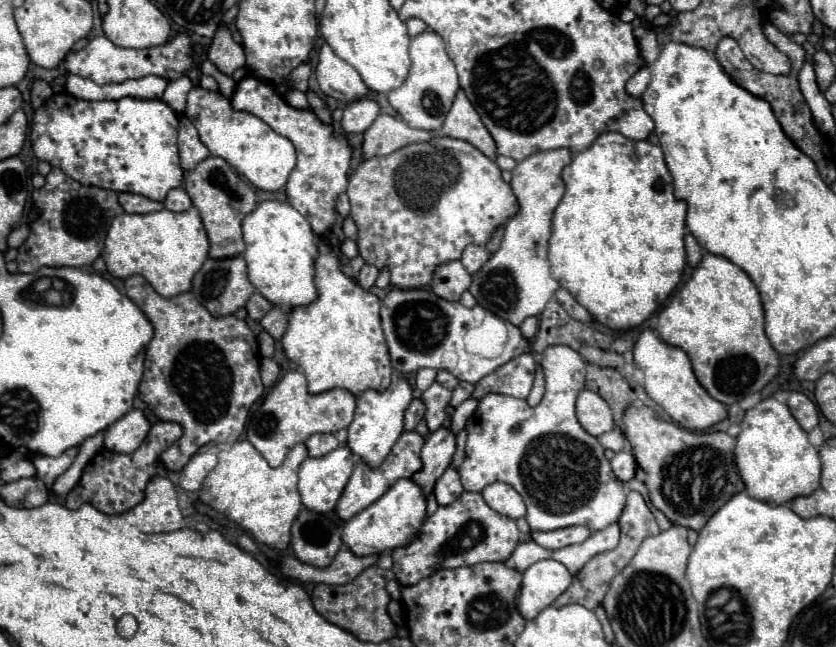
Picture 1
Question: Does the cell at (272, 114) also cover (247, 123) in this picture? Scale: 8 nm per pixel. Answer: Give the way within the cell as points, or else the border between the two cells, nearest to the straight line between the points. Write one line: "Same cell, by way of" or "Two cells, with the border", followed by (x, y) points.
Two cells, with the border (230, 99), (231, 106), (237, 112), (248, 112), (253, 114), (253, 116), (258, 116), (276, 133), (287, 137), (295, 147), (296, 164)

